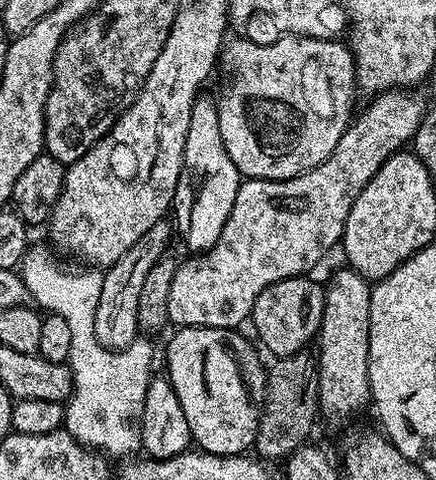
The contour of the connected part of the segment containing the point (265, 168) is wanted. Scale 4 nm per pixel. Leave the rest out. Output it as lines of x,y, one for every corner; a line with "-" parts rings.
280,37
275,43
260,45
233,39
224,46
223,65
224,61
229,82
217,101
219,135
223,135
223,147
227,147
227,155
231,155
231,163
235,163
242,178
286,181
319,167
332,155
351,124
353,100
359,97
357,64
353,62
353,50
344,40

